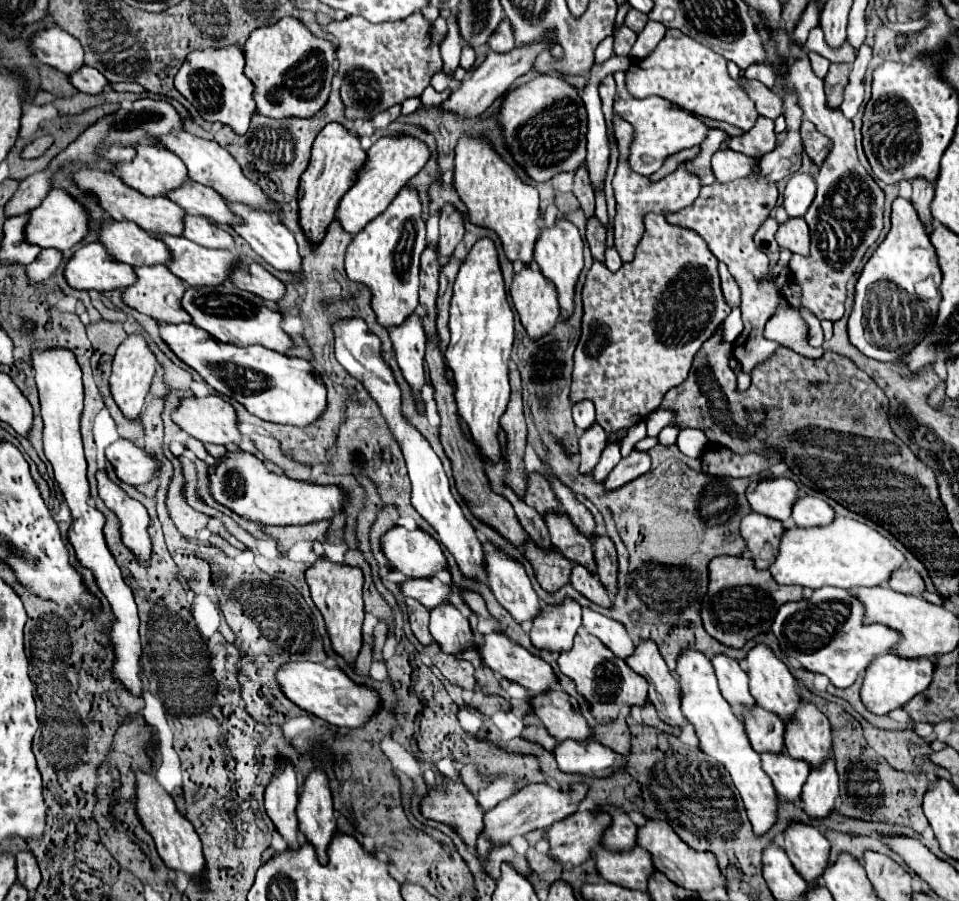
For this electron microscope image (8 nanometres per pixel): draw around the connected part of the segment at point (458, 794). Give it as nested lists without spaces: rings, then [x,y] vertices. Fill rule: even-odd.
[[[458,771],[454,773],[454,777],[442,775],[442,783],[428,789],[426,797],[420,801],[420,813],[424,819],[432,819],[432,821],[438,821],[438,823],[452,827],[460,835],[464,845],[476,849],[476,839],[484,831],[484,809],[478,805],[474,795],[466,789]]]

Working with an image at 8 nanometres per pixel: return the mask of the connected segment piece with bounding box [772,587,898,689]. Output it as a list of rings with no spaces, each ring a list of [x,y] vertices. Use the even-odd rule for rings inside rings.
[[[820,587],[808,601],[786,603],[772,623],[782,653],[800,661],[806,671],[822,673],[834,687],[850,687],[876,655],[890,653],[898,643],[898,633],[882,625],[862,625],[862,605],[846,591]]]

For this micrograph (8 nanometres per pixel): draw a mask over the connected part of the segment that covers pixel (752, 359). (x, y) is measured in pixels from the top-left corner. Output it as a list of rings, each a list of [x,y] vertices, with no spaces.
[[[758,167],[744,177],[736,179],[730,183],[712,183],[708,187],[702,187],[698,199],[690,205],[680,209],[678,213],[668,213],[666,221],[674,223],[684,229],[696,231],[712,251],[712,255],[728,265],[728,271],[736,279],[742,291],[742,321],[744,321],[744,331],[740,337],[734,341],[734,355],[742,363],[742,371],[752,373],[752,369],[768,359],[776,347],[780,347],[774,341],[764,339],[762,331],[766,321],[774,315],[778,303],[780,303],[780,293],[774,285],[774,281],[762,281],[768,273],[768,257],[758,251],[754,245],[754,235],[760,229],[760,225],[768,219],[770,211],[776,207],[778,199],[778,189],[772,181],[764,179],[758,173]]]

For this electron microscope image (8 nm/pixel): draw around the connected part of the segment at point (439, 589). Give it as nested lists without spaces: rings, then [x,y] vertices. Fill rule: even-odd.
[[[426,577],[426,579],[406,579],[400,585],[400,591],[406,597],[420,601],[426,609],[434,609],[440,603],[446,603],[448,593],[454,589],[452,589],[452,585],[446,585],[446,583],[438,581],[436,577]]]

